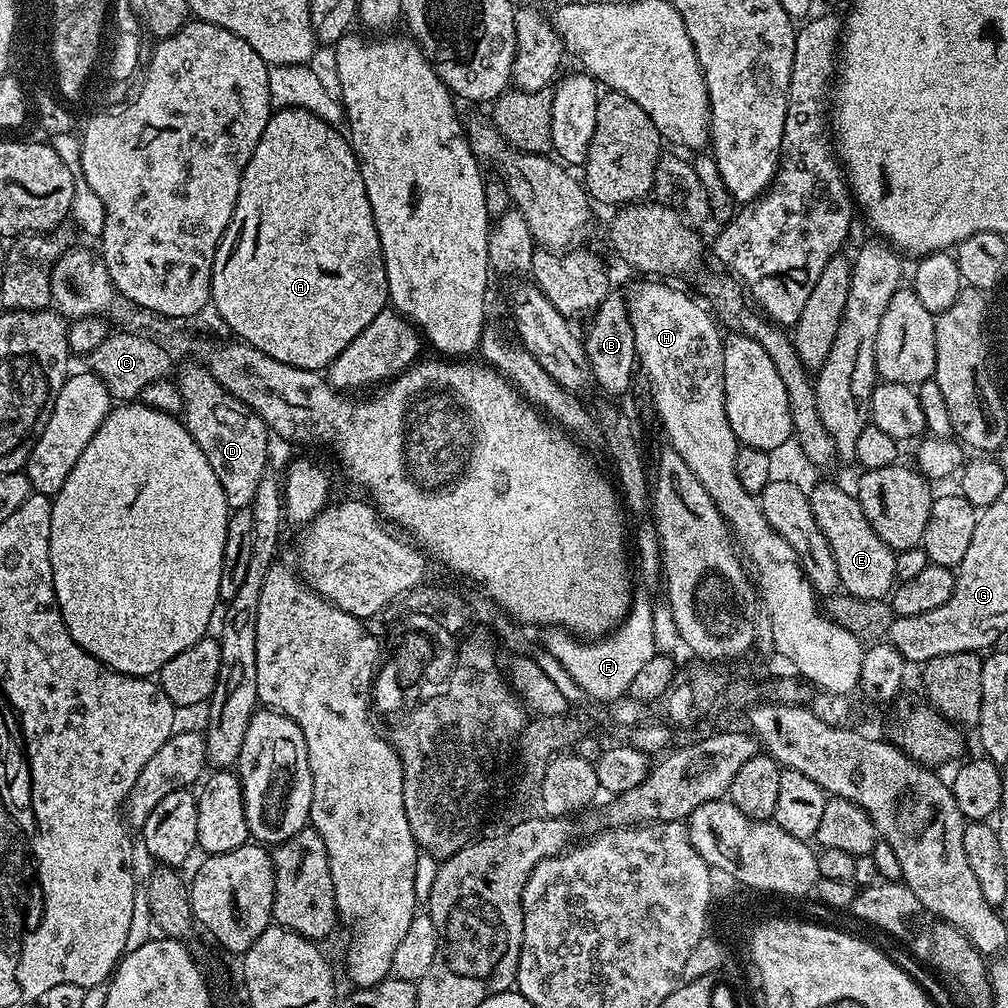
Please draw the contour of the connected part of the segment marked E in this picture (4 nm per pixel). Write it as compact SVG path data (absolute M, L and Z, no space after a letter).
M816 484L808 492L808 501L826 542L830 542L834 562L838 562L841 589L854 598L884 600L897 583L896 552L874 534L874 526L855 495L836 484Z

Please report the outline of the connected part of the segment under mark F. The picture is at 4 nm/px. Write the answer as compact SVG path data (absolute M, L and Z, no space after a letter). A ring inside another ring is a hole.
M633 601L629 613L609 632L595 642L579 642L571 633L556 625L547 625L538 637L543 651L548 652L567 670L574 682L588 697L609 704L622 695L627 695L635 675L658 653L653 634L653 603Z

